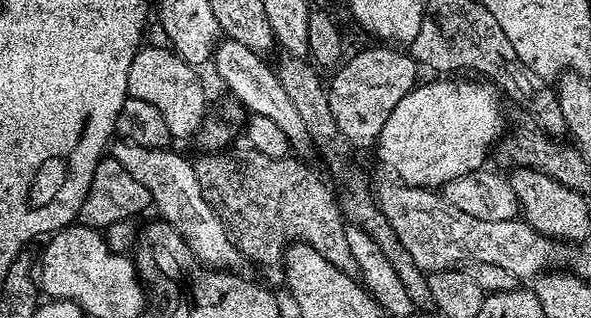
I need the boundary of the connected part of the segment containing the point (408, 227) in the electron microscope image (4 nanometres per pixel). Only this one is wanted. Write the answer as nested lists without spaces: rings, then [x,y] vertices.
[[[392,184],[376,186],[377,204],[381,206],[383,215],[387,215],[387,223],[391,223],[407,255],[411,255],[413,262],[426,275],[455,269],[466,263],[491,263],[511,271],[511,275],[518,279],[533,279],[552,270],[556,266],[553,264],[561,257],[562,246],[554,238],[536,233],[524,219],[475,219],[475,215],[467,215],[467,211],[451,207],[451,203],[447,203],[444,196],[432,188]]]

